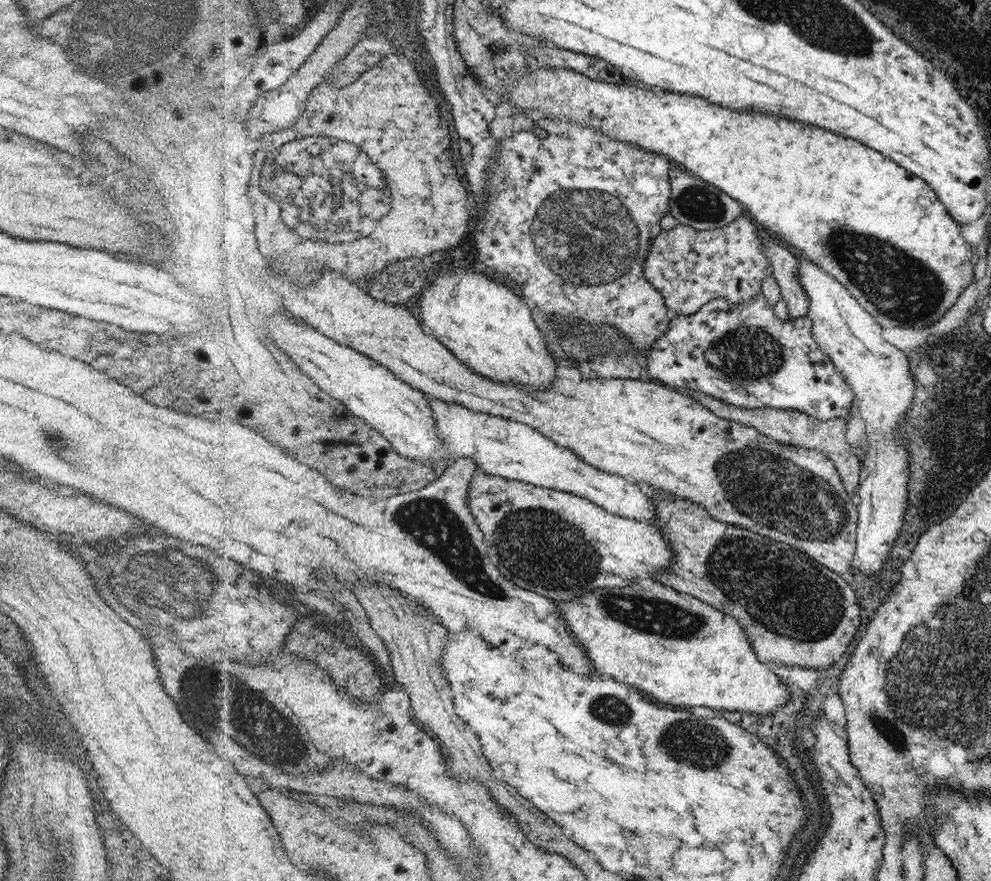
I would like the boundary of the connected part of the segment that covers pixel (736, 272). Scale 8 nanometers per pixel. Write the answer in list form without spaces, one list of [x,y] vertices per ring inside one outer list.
[[[743,216],[712,230],[676,225],[659,234],[652,242],[645,271],[652,286],[662,292],[674,314],[690,316],[715,299],[746,305],[758,297],[764,280],[772,276],[772,263],[762,247],[754,224]]]

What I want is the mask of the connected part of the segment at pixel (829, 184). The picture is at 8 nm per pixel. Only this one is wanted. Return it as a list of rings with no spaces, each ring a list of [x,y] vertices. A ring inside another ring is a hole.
[[[525,65],[525,68],[521,71],[524,75],[521,78],[516,78],[516,81],[513,81],[511,84],[511,88],[505,92],[505,96],[502,96],[502,102],[506,102],[505,105],[501,105],[500,108],[505,108],[508,113],[511,113],[508,108],[512,108],[514,112],[518,112],[518,114],[524,114],[529,116],[535,110],[544,110],[544,118],[549,119],[558,119],[559,121],[569,122],[572,124],[581,124],[581,125],[588,125],[597,129],[600,129],[604,134],[611,136],[613,139],[616,138],[620,142],[627,142],[629,145],[636,145],[641,149],[646,149],[647,151],[661,154],[671,158],[672,164],[677,165],[678,167],[692,173],[693,175],[699,176],[702,180],[713,184],[716,188],[719,188],[722,192],[728,194],[730,198],[741,202],[741,204],[746,207],[746,210],[750,212],[750,215],[754,217],[754,220],[758,224],[765,228],[768,232],[773,234],[773,236],[778,240],[784,240],[784,242],[788,242],[790,246],[795,246],[802,250],[803,254],[806,255],[814,264],[817,264],[825,270],[830,276],[836,278],[840,284],[843,284],[849,291],[854,298],[860,303],[862,308],[865,308],[880,324],[882,327],[886,329],[893,327],[893,326],[904,326],[904,328],[914,328],[914,322],[920,322],[920,320],[924,320],[924,318],[928,318],[928,316],[932,316],[932,314],[938,314],[937,320],[940,320],[944,313],[947,310],[950,310],[954,304],[956,304],[956,300],[960,298],[960,294],[964,292],[964,288],[972,282],[972,276],[974,276],[974,264],[972,264],[972,260],[974,260],[974,254],[972,254],[972,249],[970,245],[964,238],[962,238],[962,234],[960,234],[960,225],[951,217],[950,211],[947,207],[944,206],[943,201],[939,198],[939,195],[932,190],[931,186],[928,186],[927,182],[924,182],[923,178],[917,177],[915,174],[907,171],[904,167],[901,167],[899,163],[895,163],[892,159],[889,159],[886,155],[880,154],[880,151],[874,150],[872,147],[864,146],[863,143],[858,142],[854,138],[848,138],[847,135],[838,134],[834,131],[824,130],[823,127],[820,126],[812,126],[811,124],[807,124],[806,122],[796,122],[795,119],[790,118],[782,118],[778,114],[771,114],[771,112],[763,112],[762,110],[753,110],[753,108],[747,108],[747,110],[734,110],[728,106],[720,106],[719,103],[716,102],[708,102],[706,98],[700,98],[699,95],[692,95],[692,94],[680,94],[675,91],[666,91],[666,90],[648,90],[647,88],[641,88],[640,86],[628,86],[627,84],[619,84],[619,83],[612,83],[612,82],[604,82],[603,80],[591,78],[588,74],[580,74],[579,71],[572,70],[571,68],[556,68],[555,66],[538,66],[538,67],[530,67],[529,65]]]

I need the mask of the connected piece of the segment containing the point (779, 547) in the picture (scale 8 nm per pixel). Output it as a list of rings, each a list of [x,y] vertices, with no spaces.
[[[643,487],[643,491],[655,502],[656,526],[669,540],[675,560],[668,570],[659,570],[654,580],[671,586],[694,598],[717,607],[724,614],[733,616],[745,626],[751,646],[759,659],[774,664],[794,667],[828,669],[845,655],[860,628],[860,608],[856,604],[854,590],[838,574],[834,574],[823,563],[802,556],[797,548],[740,528],[732,523],[712,518],[708,511],[695,502],[684,501],[668,495],[668,490]]]

